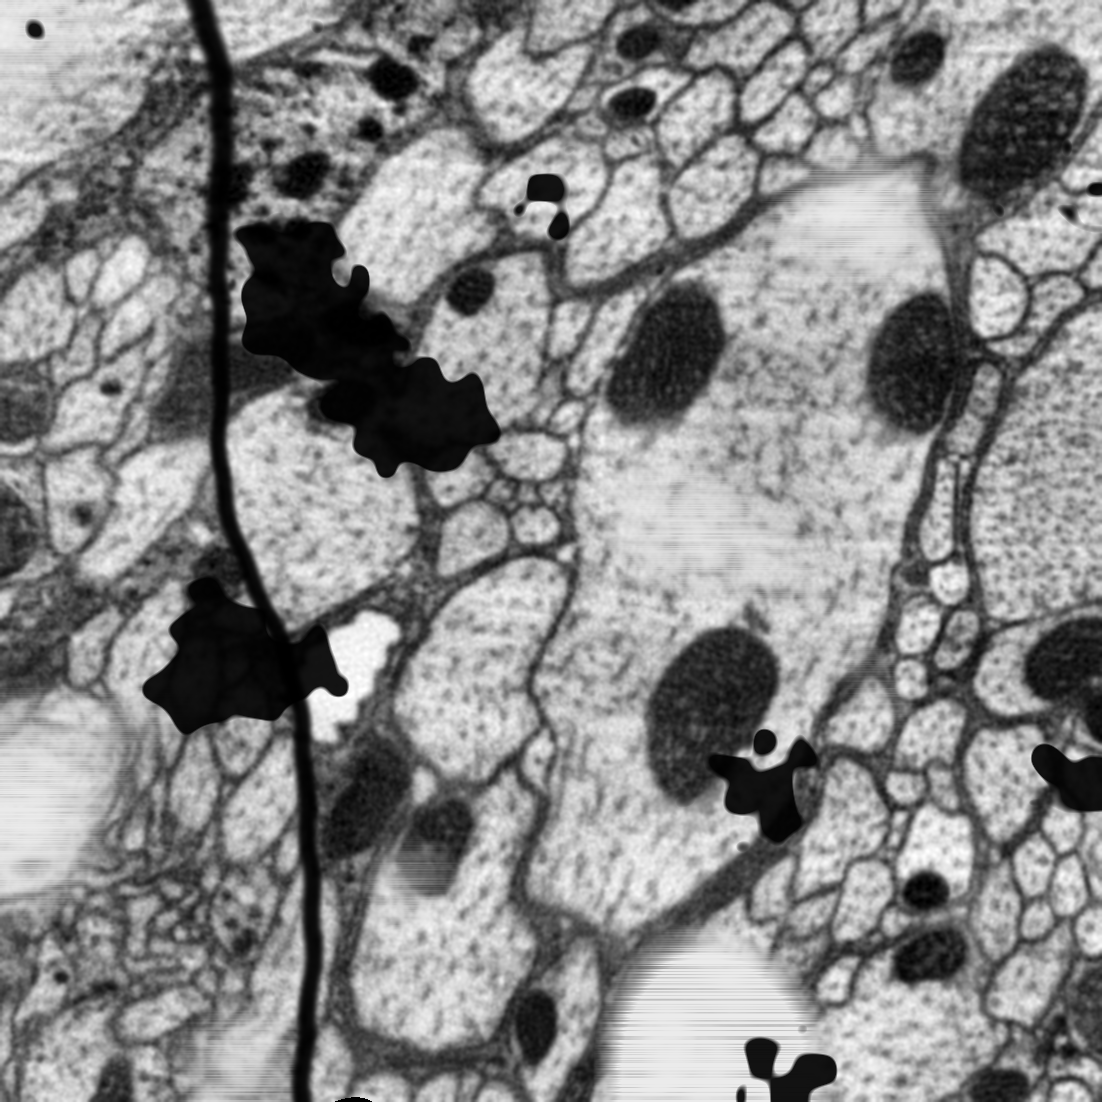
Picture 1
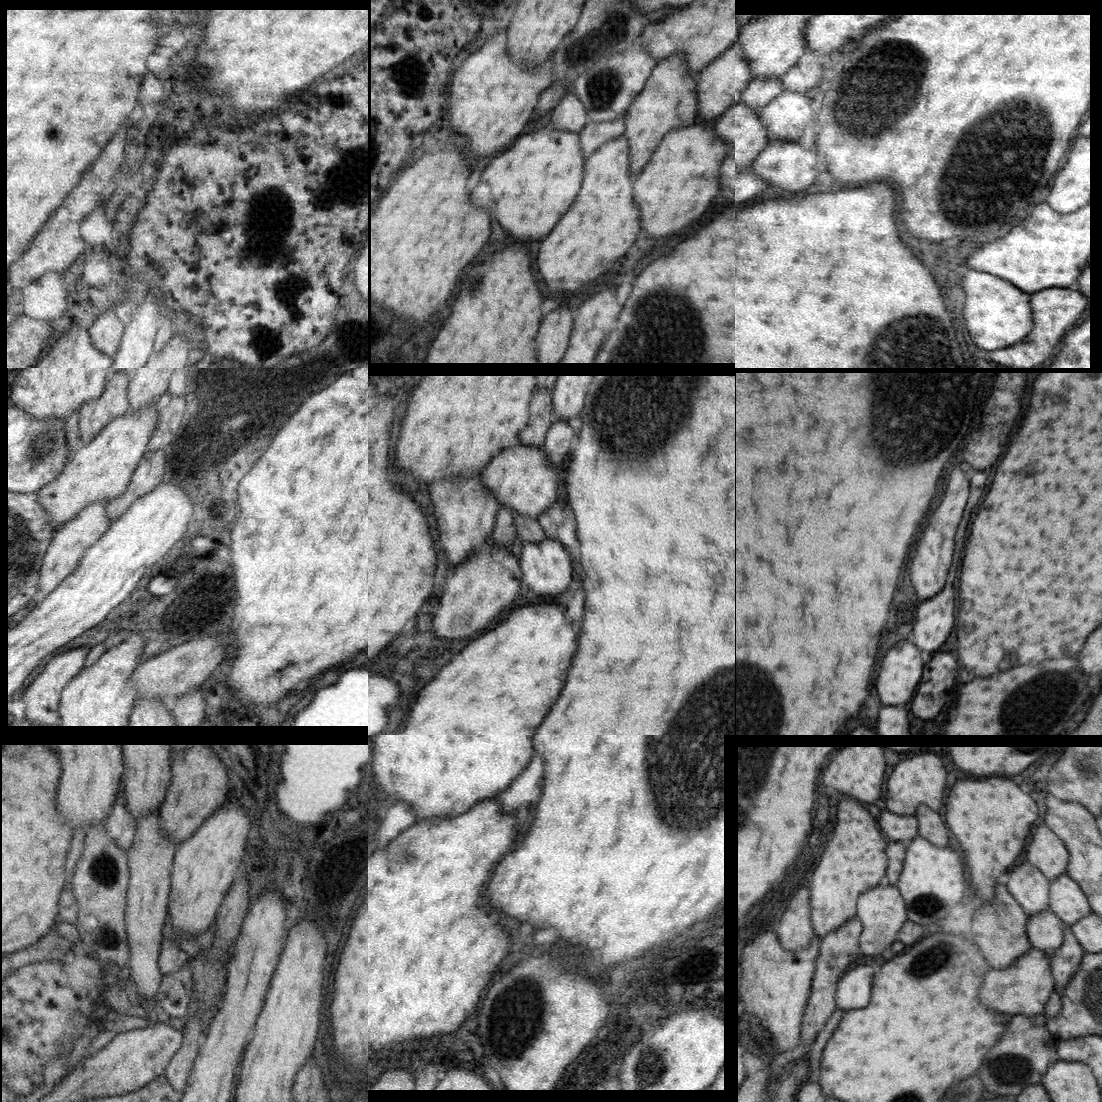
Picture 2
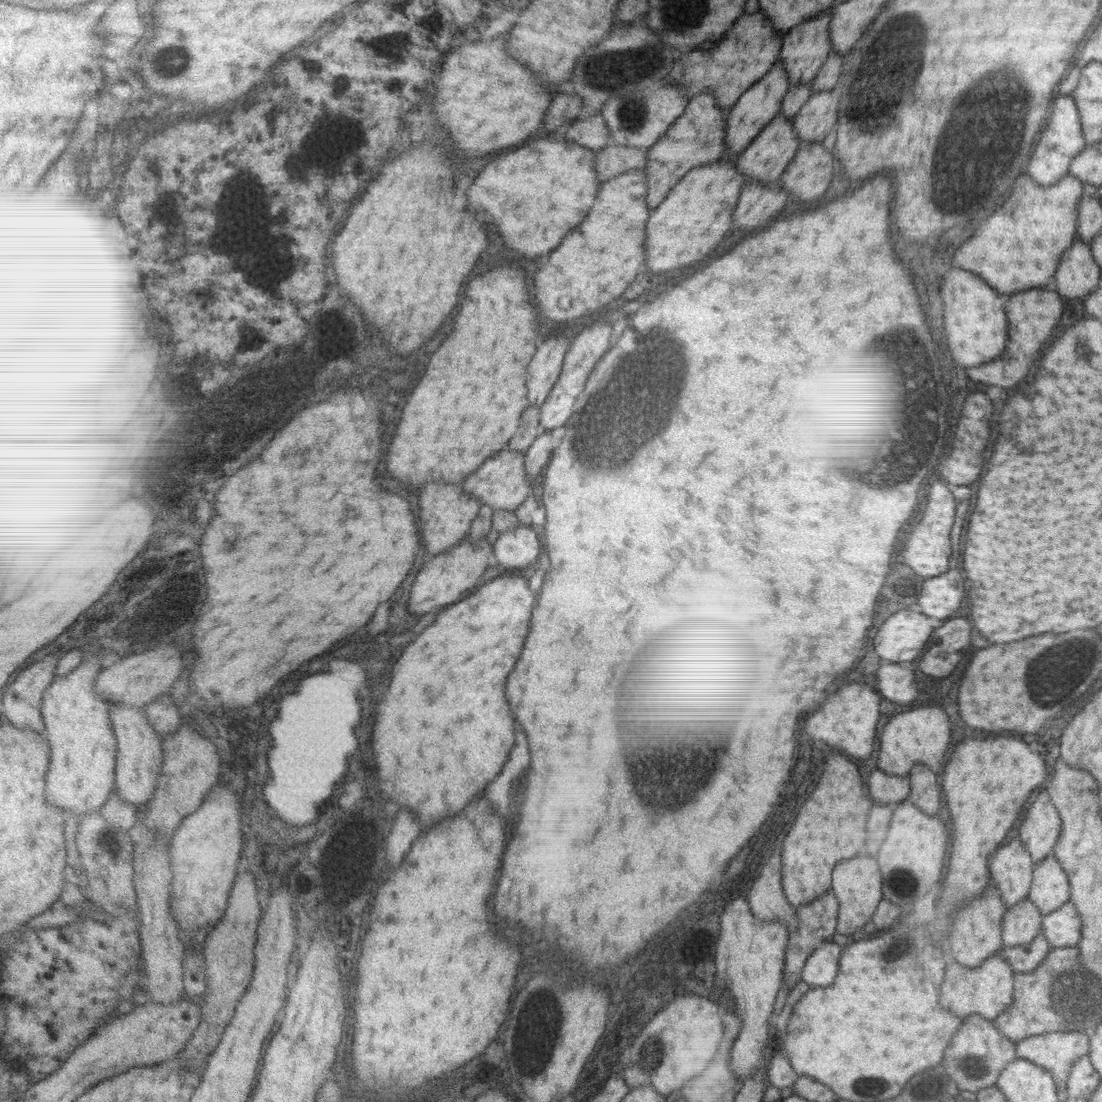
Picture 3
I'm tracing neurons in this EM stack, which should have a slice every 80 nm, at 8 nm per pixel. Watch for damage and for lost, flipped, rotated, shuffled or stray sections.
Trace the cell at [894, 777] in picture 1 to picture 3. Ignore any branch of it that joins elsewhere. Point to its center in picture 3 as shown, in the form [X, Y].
[886, 790]

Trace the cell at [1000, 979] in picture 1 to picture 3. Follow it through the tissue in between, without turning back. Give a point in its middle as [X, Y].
[987, 991]

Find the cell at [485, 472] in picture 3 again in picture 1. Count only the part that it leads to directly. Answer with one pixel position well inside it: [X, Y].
[528, 456]

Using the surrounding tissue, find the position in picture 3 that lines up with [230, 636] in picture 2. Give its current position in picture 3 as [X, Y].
[205, 632]

